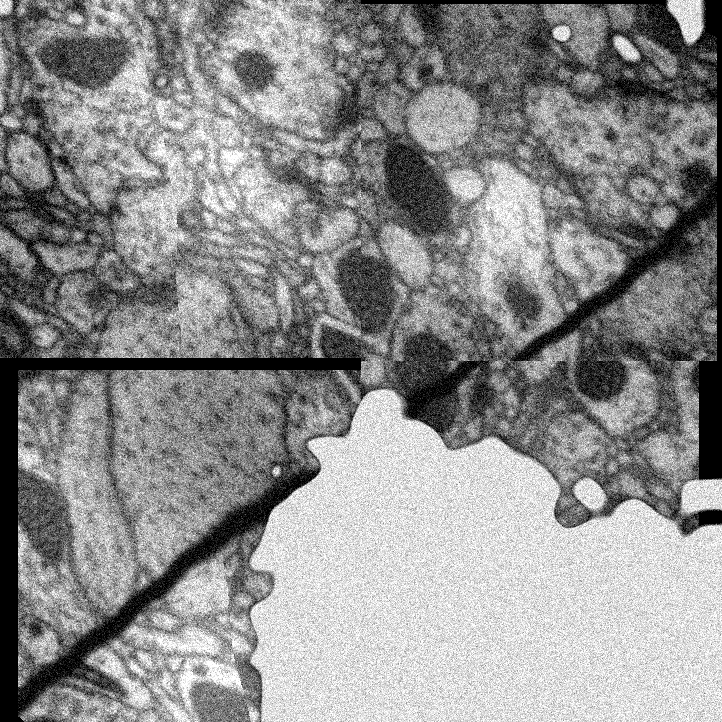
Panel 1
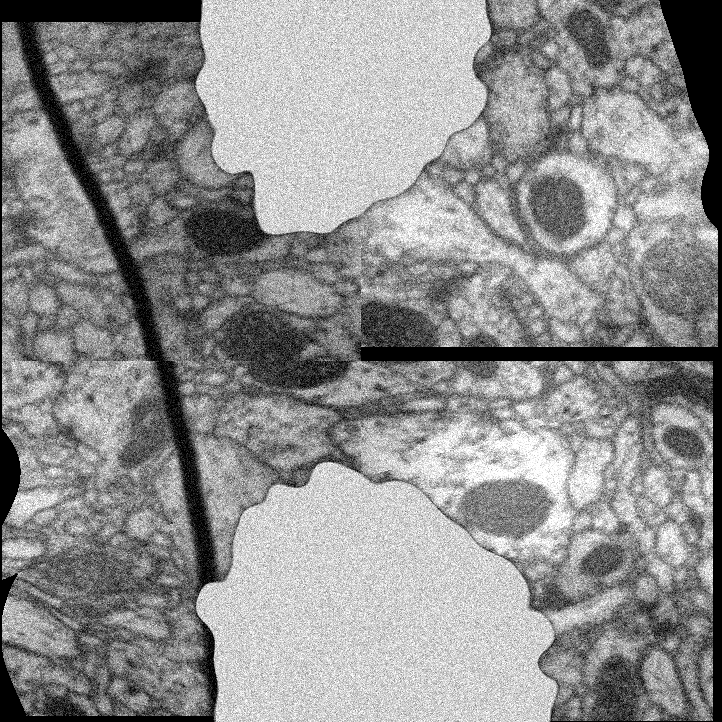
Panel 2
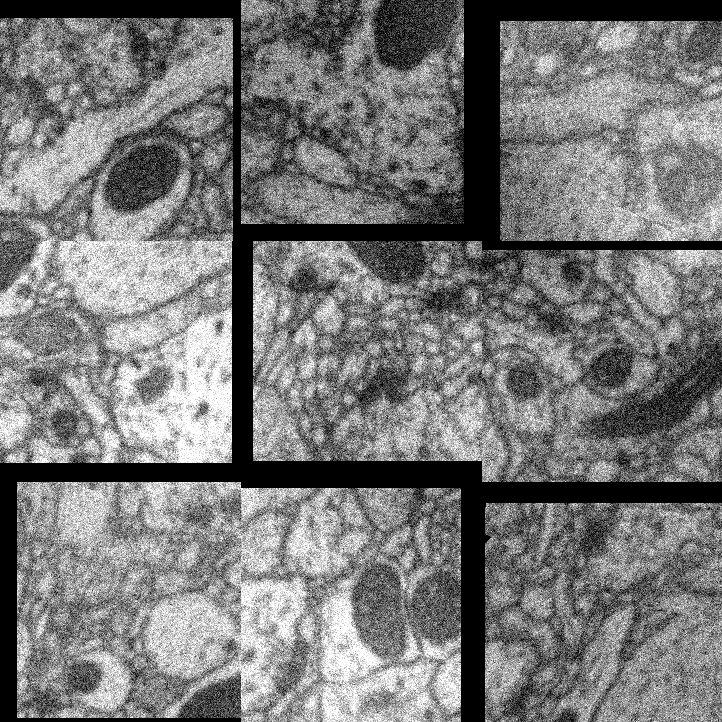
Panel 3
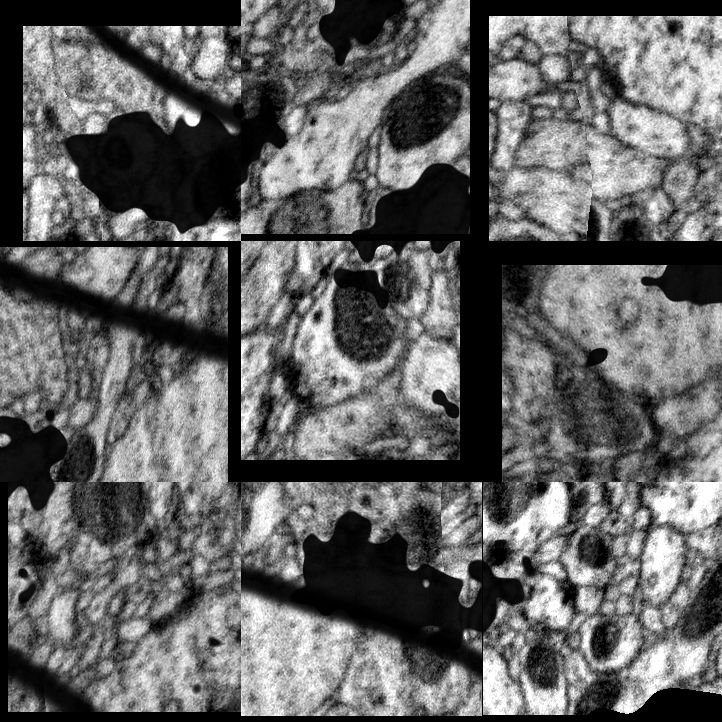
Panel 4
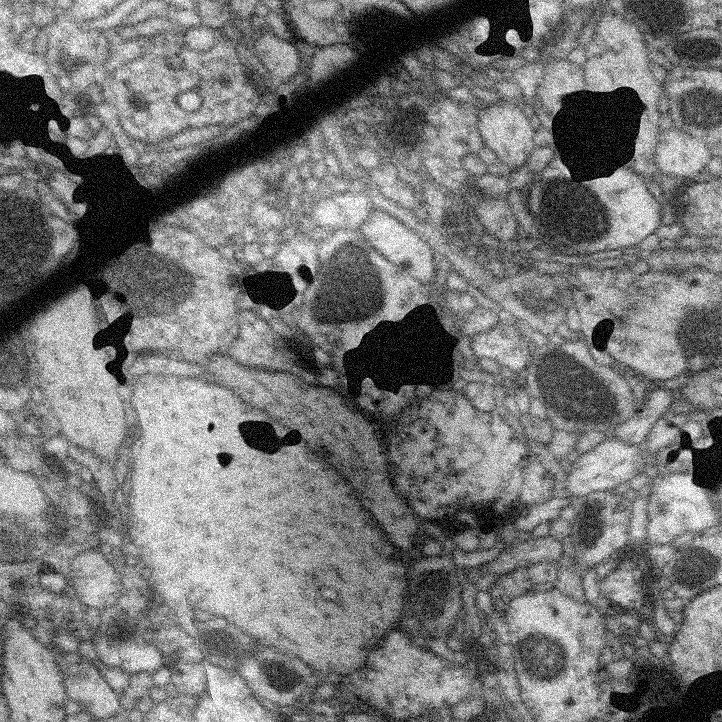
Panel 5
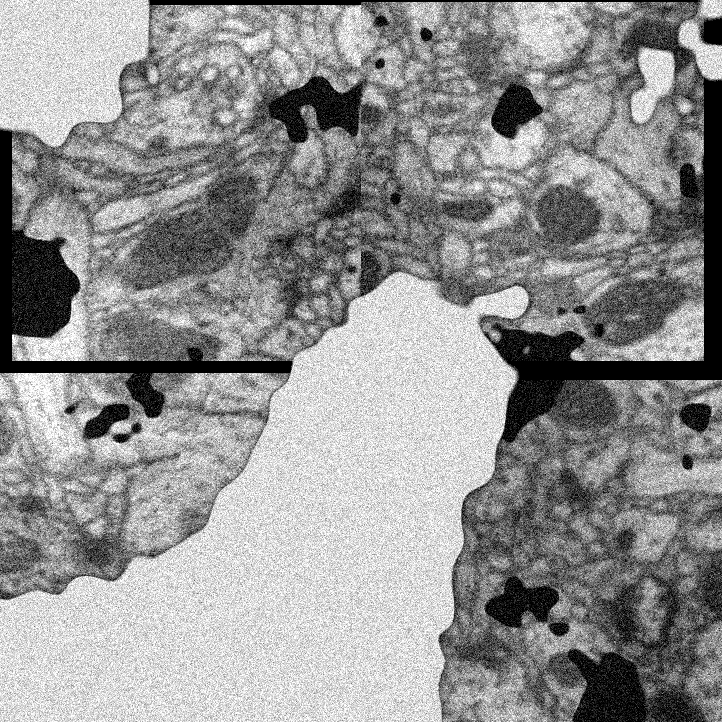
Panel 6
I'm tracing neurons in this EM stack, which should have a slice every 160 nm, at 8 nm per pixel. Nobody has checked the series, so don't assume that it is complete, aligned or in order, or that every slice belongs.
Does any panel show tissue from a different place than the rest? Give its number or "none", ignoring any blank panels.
none

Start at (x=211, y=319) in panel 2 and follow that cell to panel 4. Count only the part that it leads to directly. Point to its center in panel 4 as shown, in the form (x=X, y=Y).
(x=440, y=316)

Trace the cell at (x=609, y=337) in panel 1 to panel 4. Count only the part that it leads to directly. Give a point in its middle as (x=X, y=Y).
(x=555, y=144)

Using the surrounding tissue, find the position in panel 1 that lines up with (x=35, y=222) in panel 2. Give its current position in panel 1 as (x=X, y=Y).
(x=238, y=20)

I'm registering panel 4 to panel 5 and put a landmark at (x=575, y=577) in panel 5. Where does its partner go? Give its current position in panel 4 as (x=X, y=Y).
(x=579, y=547)

